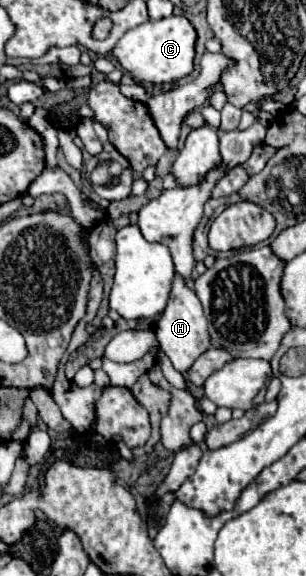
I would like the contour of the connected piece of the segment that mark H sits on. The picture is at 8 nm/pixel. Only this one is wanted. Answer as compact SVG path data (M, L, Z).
M175 276L167 308L163 310L163 314L161 314L159 322L157 322L155 334L157 334L161 350L173 362L173 368L183 372L183 374L211 346L211 338L209 338L209 332L207 332L207 318L203 314L203 306L199 304L199 298L195 296L195 292L191 288L187 288L187 284L185 284L185 280L181 276Z

